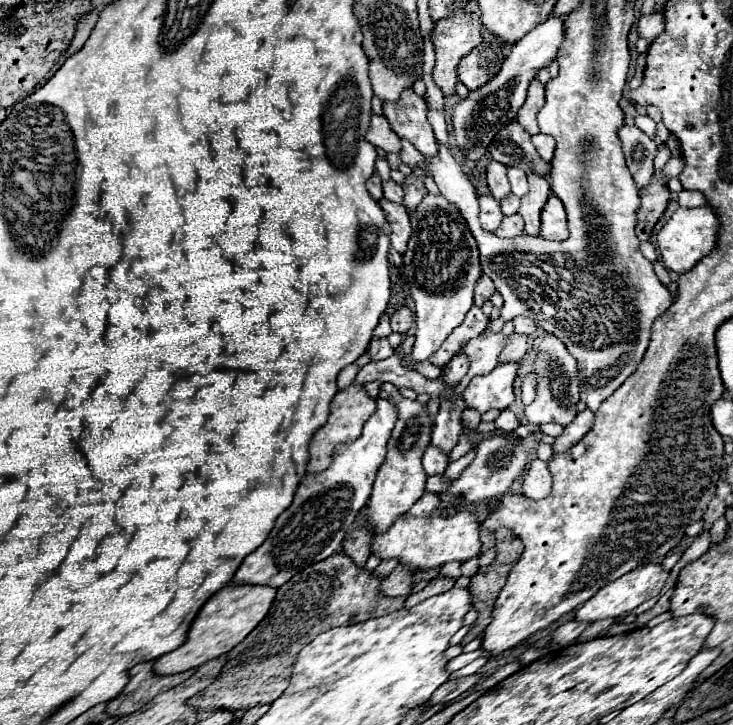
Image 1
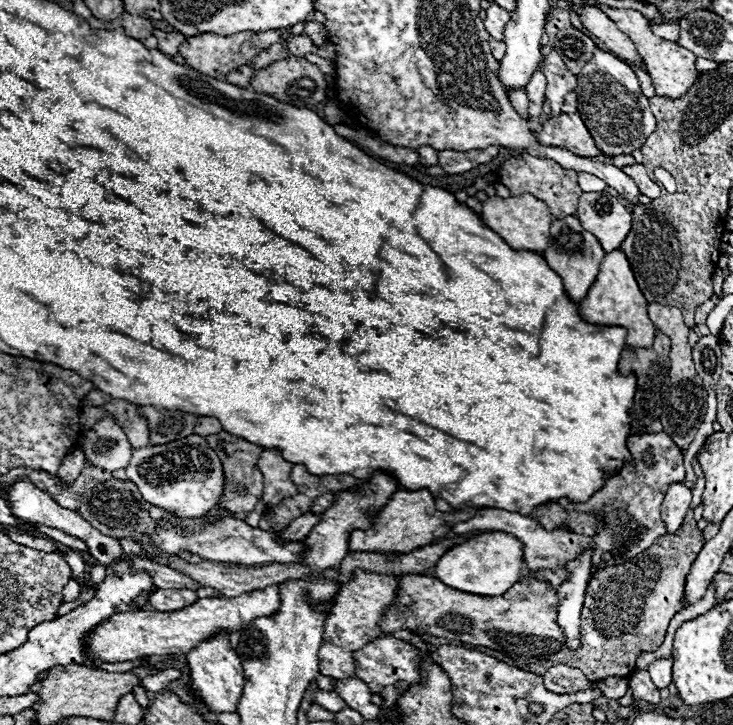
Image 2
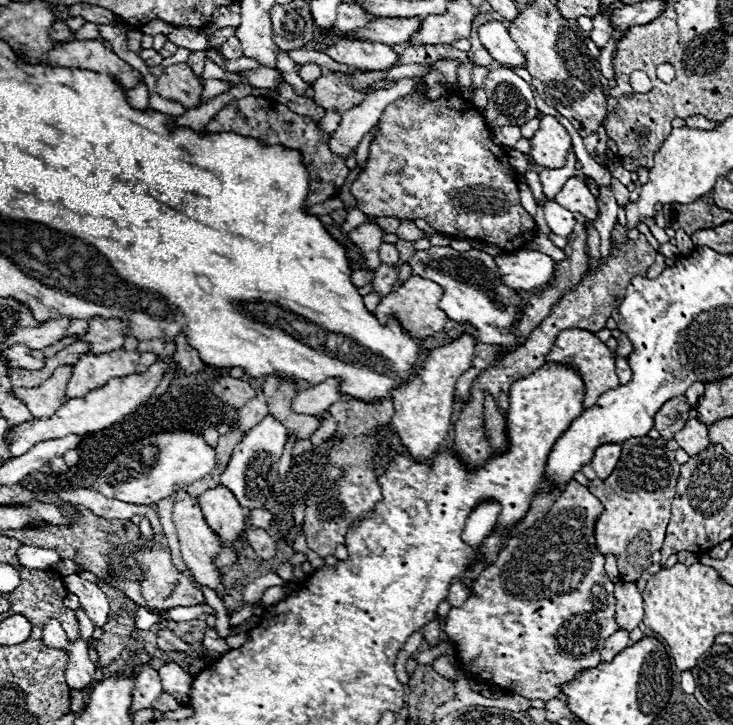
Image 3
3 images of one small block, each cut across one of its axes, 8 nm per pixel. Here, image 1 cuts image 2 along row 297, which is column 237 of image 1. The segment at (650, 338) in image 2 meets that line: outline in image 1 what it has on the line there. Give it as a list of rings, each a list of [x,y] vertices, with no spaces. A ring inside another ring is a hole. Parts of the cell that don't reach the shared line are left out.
[[[246,584],[224,586],[214,596],[210,596],[206,606],[198,612],[198,616],[194,618],[186,634],[186,642],[180,648],[154,660],[156,674],[176,674],[176,672],[184,672],[190,668],[198,668],[204,662],[218,658],[224,652],[232,650],[268,614],[268,608],[272,606],[274,596],[276,596],[276,588],[270,588],[270,586],[246,586]]]

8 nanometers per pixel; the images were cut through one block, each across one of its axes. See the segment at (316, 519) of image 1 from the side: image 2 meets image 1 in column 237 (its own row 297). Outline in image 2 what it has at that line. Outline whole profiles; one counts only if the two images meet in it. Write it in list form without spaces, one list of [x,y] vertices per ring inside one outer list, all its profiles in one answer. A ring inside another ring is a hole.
[[[566,216],[566,218],[554,220],[550,226],[550,238],[552,238],[550,248],[546,248],[542,252],[542,256],[546,258],[548,266],[556,274],[560,274],[560,278],[564,280],[564,288],[566,288],[568,296],[574,302],[580,302],[588,294],[594,278],[598,276],[600,262],[606,256],[606,252],[600,248],[602,244],[598,242],[596,236],[592,236],[590,232],[584,232],[584,228],[576,216]]]

